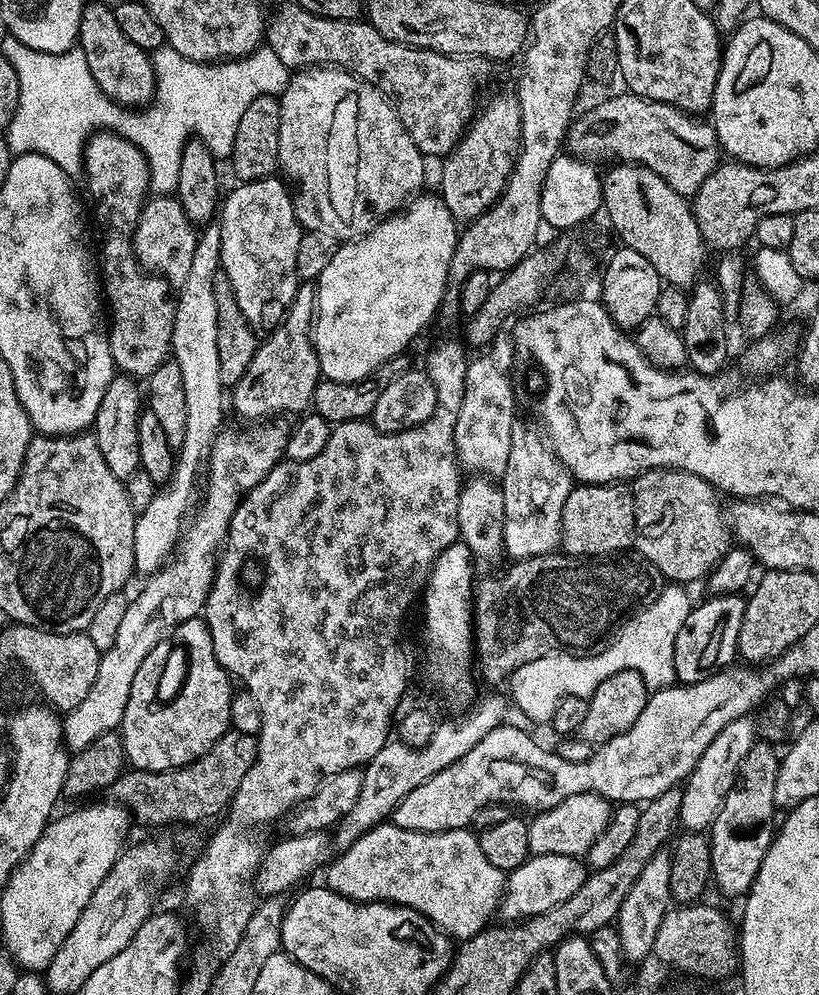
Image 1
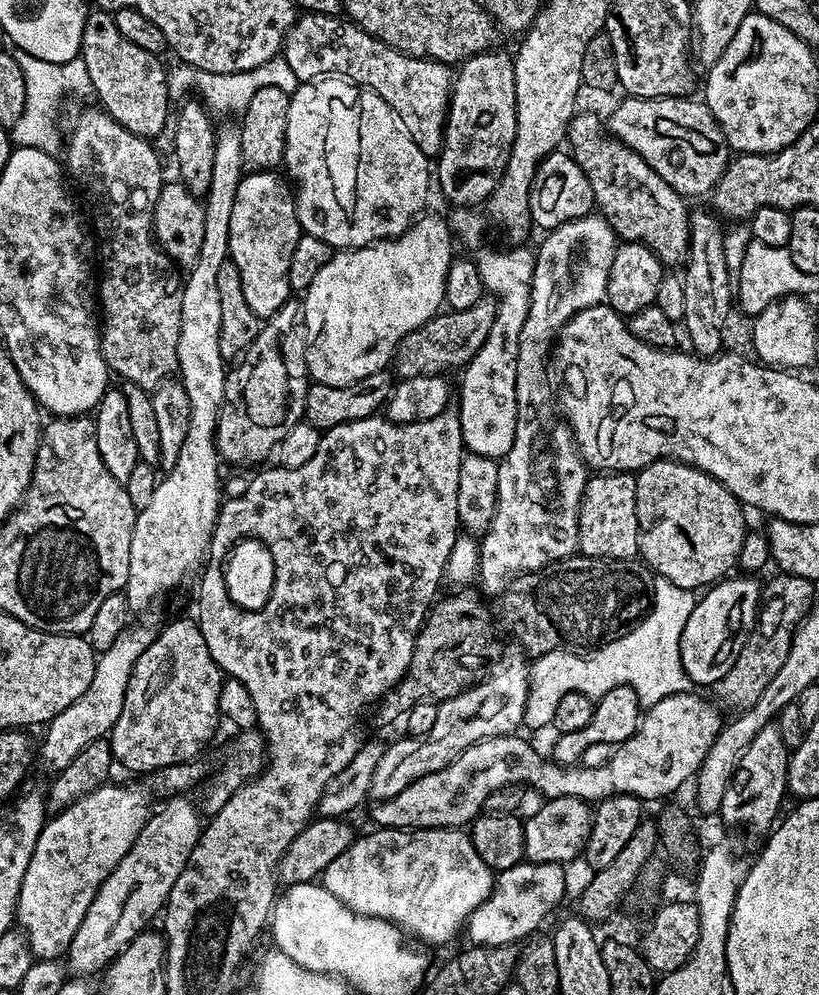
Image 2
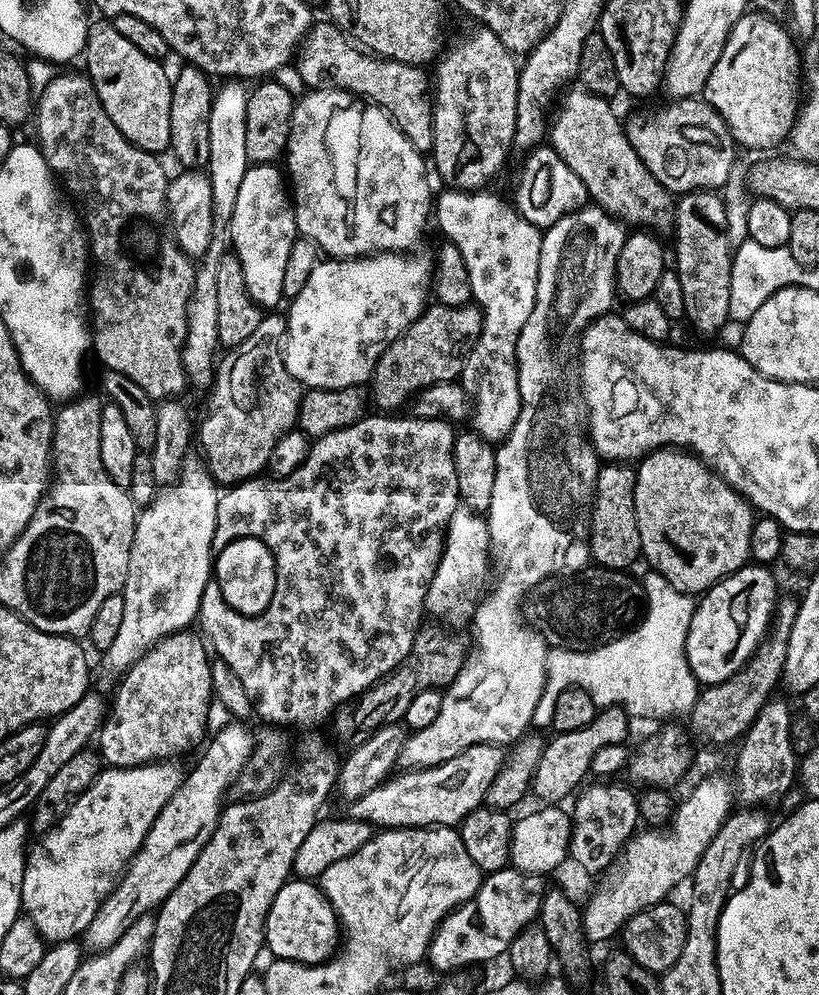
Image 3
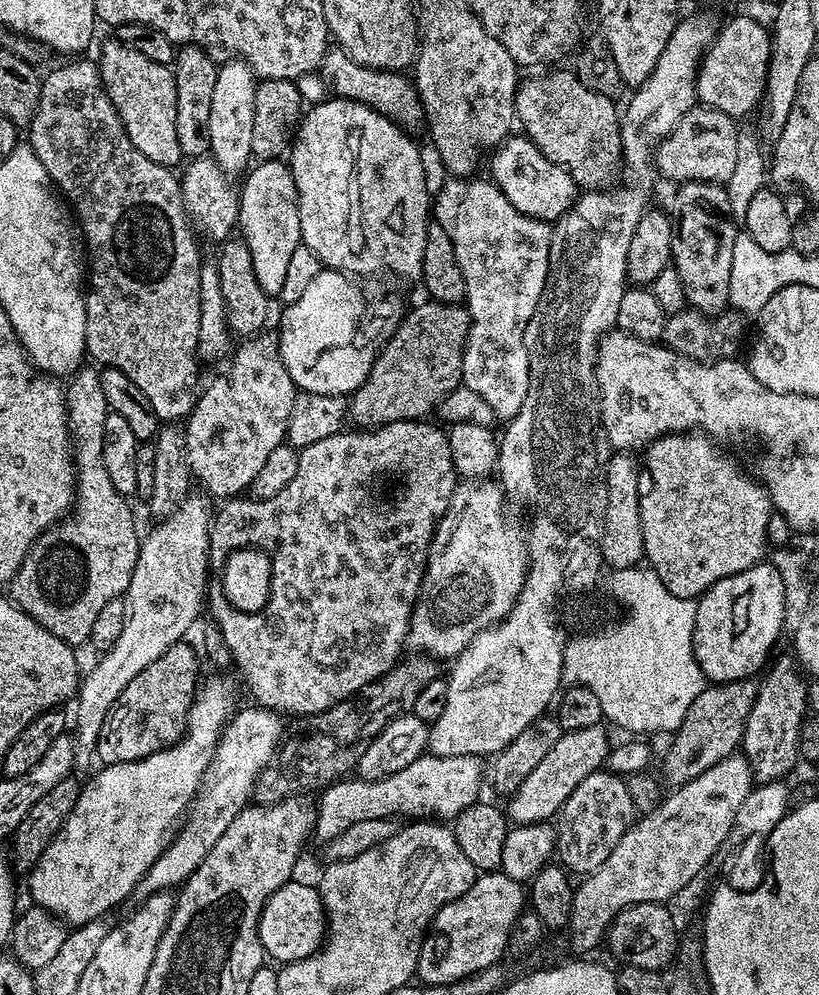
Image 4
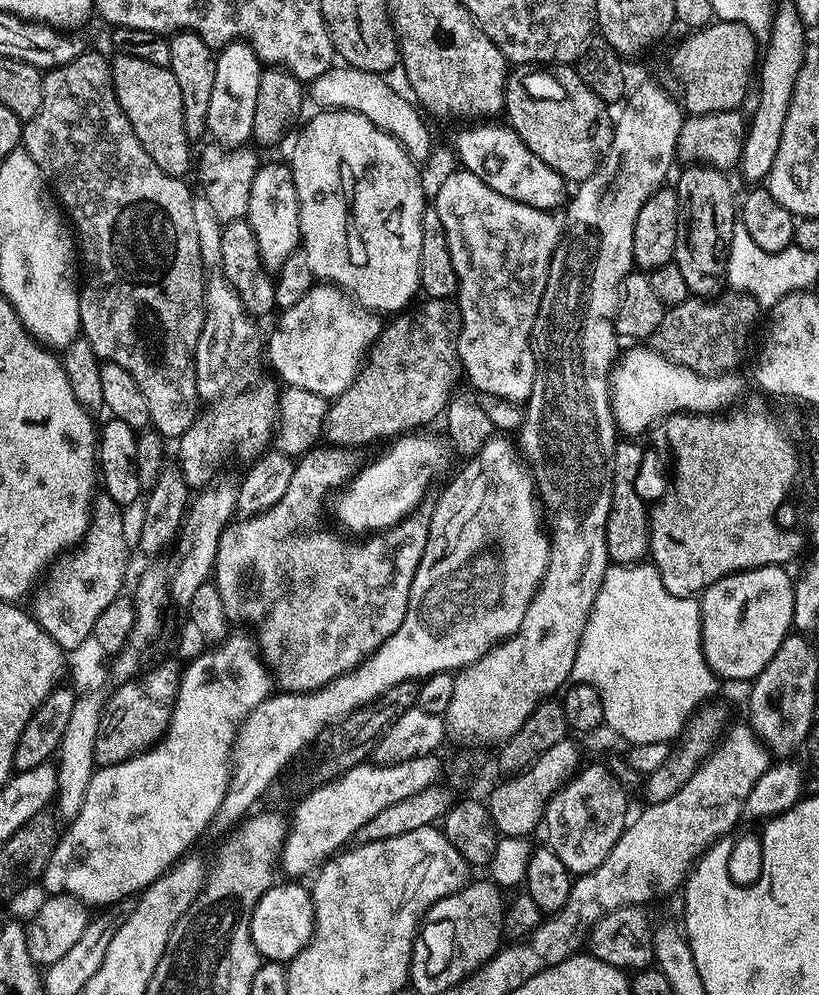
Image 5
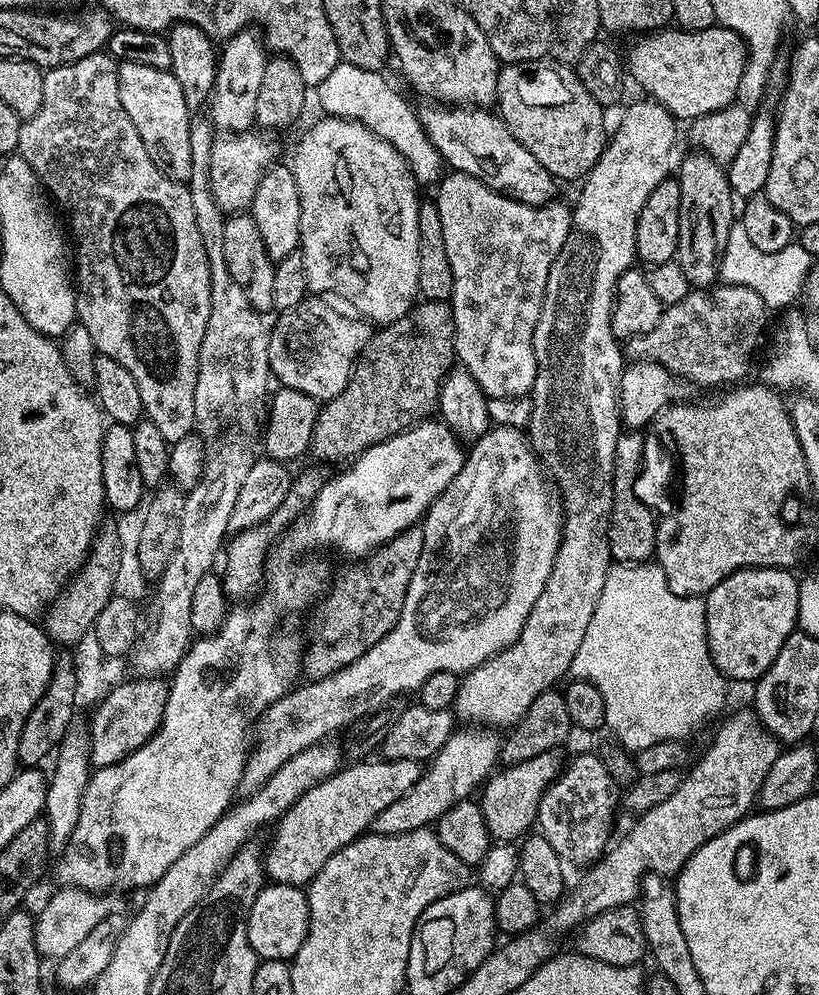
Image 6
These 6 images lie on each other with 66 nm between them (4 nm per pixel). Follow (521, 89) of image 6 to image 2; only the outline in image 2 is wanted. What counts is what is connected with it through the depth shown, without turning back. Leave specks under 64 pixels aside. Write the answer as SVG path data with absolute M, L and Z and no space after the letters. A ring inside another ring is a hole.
M583 112L573 116L566 140L570 154L581 166L583 173L590 181L591 189L594 190L595 209L616 231L621 241L645 244L651 252L655 252L661 264L671 266L677 263L676 265L679 265L687 257L688 239L690 238L690 226L688 225L690 208L684 205L687 204L685 197L675 192L637 152L630 150L621 140L609 134L602 118L600 120L590 112Z

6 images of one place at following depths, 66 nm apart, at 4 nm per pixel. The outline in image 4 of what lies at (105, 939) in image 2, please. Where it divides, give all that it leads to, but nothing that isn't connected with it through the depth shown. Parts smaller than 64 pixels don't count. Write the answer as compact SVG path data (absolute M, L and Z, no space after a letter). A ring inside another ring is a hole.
M259 706L251 707L244 708L241 712L239 709L225 724L210 766L200 783L200 791L196 793L196 799L186 813L186 819L179 825L170 843L164 847L164 853L138 882L134 893L137 901L145 900L156 892L179 889L190 878L190 874L198 870L202 858L210 854L214 842L222 838L226 826L234 822L234 818L243 808L249 807L254 782L258 774L262 774L262 770L272 763L285 735L284 724L280 721L283 720L281 713Z

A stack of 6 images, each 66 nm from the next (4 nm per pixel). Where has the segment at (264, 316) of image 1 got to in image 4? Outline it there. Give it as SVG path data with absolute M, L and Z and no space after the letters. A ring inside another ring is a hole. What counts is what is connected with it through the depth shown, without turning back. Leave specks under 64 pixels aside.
M283 159L261 160L255 166L256 169L253 167L243 177L244 185L241 183L238 188L240 193L238 232L250 250L254 274L258 274L258 286L262 286L262 290L269 298L276 298L279 297L286 279L290 258L302 242L300 203L296 197L296 183L292 177L292 169Z

